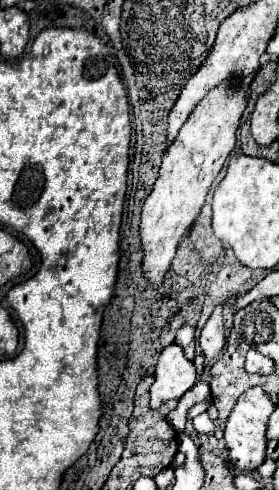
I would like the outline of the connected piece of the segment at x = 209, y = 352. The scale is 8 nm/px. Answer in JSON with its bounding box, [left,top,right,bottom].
[199,305,225,361]

